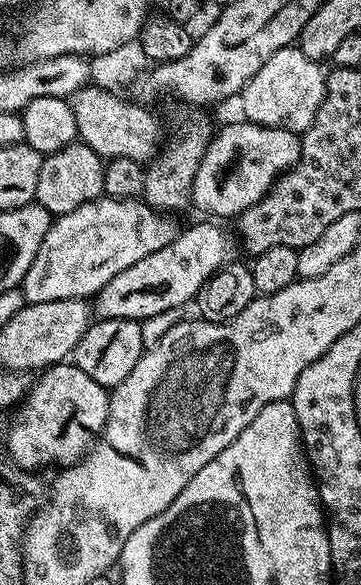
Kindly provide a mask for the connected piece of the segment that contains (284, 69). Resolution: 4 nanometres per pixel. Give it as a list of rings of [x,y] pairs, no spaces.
[[[290,46],[283,50],[275,50],[263,66],[259,66],[259,74],[243,86],[239,93],[241,112],[251,124],[262,124],[272,128],[291,130],[298,134],[306,132],[315,122],[315,114],[319,114],[319,106],[327,95],[325,84],[327,72],[318,61],[307,58],[300,47]]]

